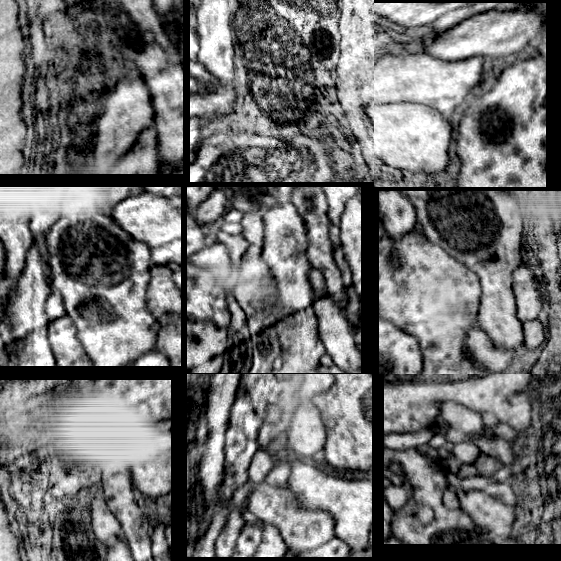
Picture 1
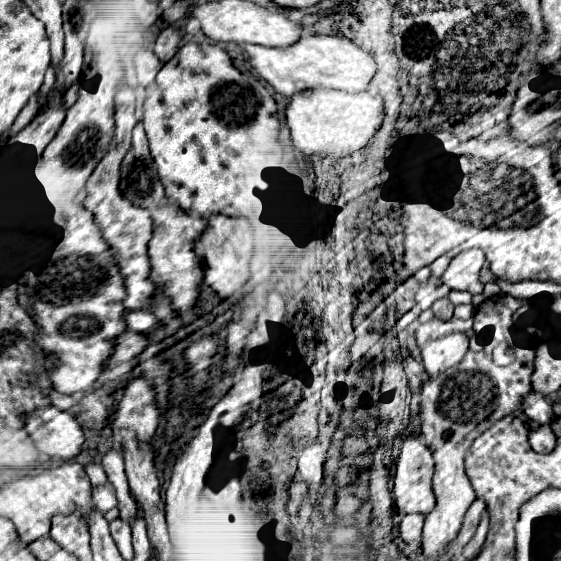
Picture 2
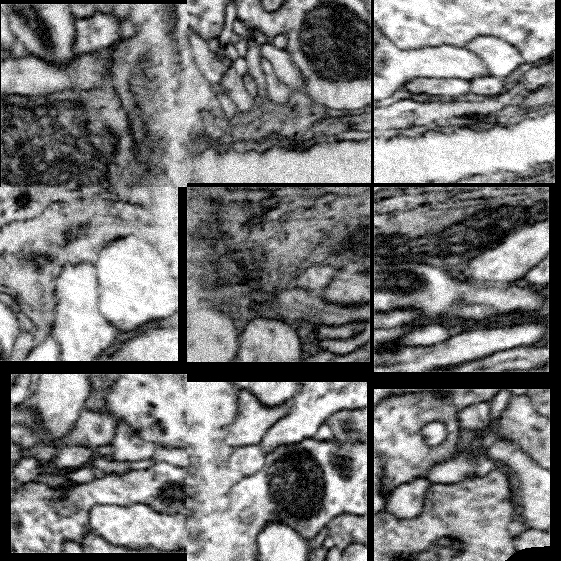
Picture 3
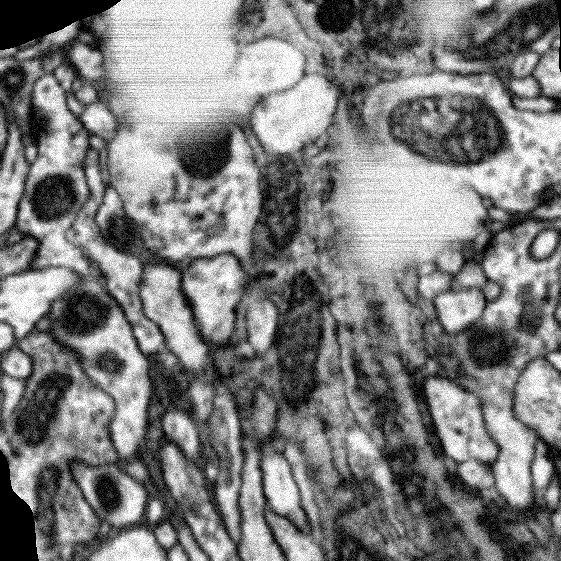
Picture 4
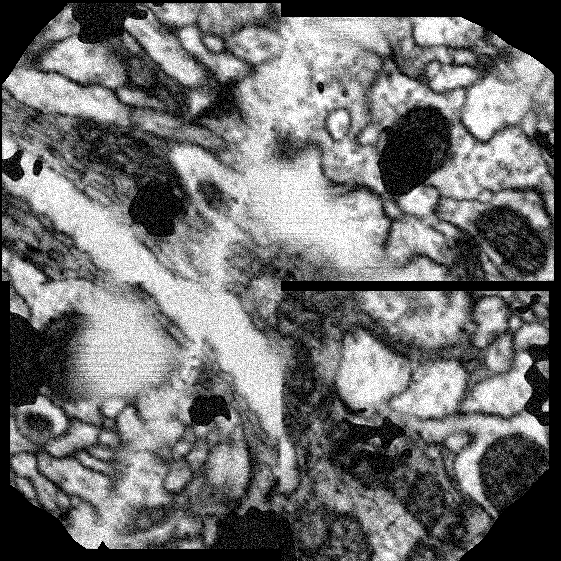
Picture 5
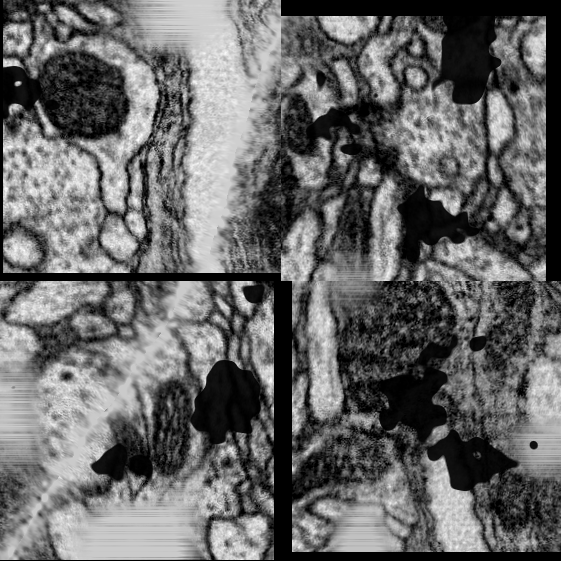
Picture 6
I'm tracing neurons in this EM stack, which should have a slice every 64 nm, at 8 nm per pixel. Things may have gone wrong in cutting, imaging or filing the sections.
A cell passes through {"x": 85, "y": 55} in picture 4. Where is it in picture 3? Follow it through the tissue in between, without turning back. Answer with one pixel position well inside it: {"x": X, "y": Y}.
{"x": 72, "y": 456}

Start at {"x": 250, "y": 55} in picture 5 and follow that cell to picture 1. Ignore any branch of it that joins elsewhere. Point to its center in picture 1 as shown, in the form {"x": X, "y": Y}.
{"x": 261, "y": 464}

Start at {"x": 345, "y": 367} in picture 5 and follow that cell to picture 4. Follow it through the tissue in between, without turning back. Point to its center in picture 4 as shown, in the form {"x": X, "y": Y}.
{"x": 290, "y": 122}

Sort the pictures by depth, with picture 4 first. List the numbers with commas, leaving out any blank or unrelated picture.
4, 2, 1, 3, 6, 5

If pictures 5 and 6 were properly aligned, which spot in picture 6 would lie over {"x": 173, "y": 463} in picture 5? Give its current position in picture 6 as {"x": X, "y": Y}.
{"x": 330, "y": 516}

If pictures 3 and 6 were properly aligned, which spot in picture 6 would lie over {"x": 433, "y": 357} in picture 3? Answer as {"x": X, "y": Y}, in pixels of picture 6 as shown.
{"x": 391, "y": 169}

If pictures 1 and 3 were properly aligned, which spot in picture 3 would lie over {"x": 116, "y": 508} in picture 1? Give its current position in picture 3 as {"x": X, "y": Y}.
{"x": 304, "y": 297}

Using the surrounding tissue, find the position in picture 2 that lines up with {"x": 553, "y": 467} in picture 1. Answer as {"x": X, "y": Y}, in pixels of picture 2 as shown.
{"x": 387, "y": 303}

